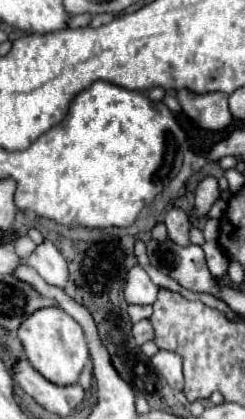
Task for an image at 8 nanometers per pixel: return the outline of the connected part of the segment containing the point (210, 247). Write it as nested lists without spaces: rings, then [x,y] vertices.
[[[205,242],[203,250],[205,250],[205,256],[207,256],[207,264],[209,264],[211,274],[221,280],[223,274],[227,272],[227,262],[229,262],[225,252],[219,248],[217,242]]]

